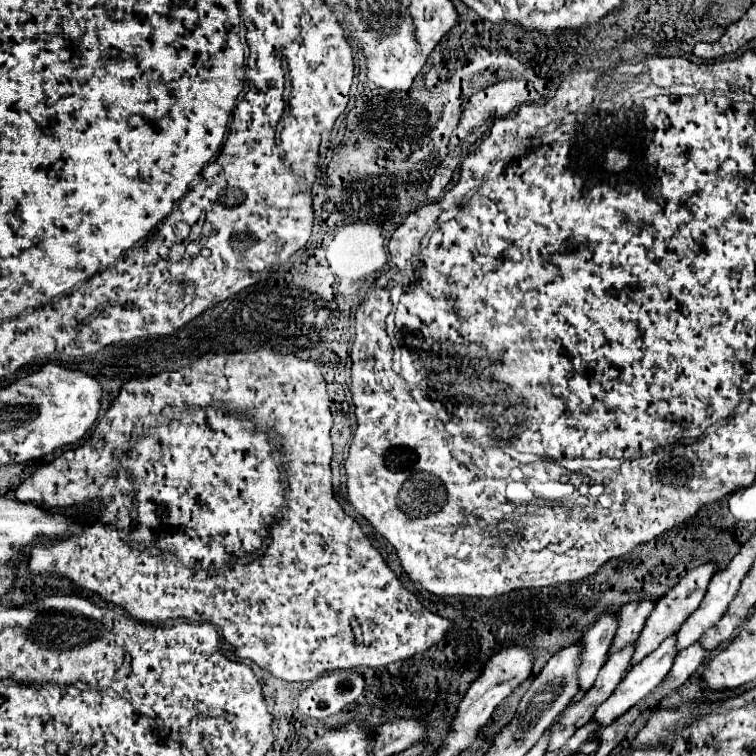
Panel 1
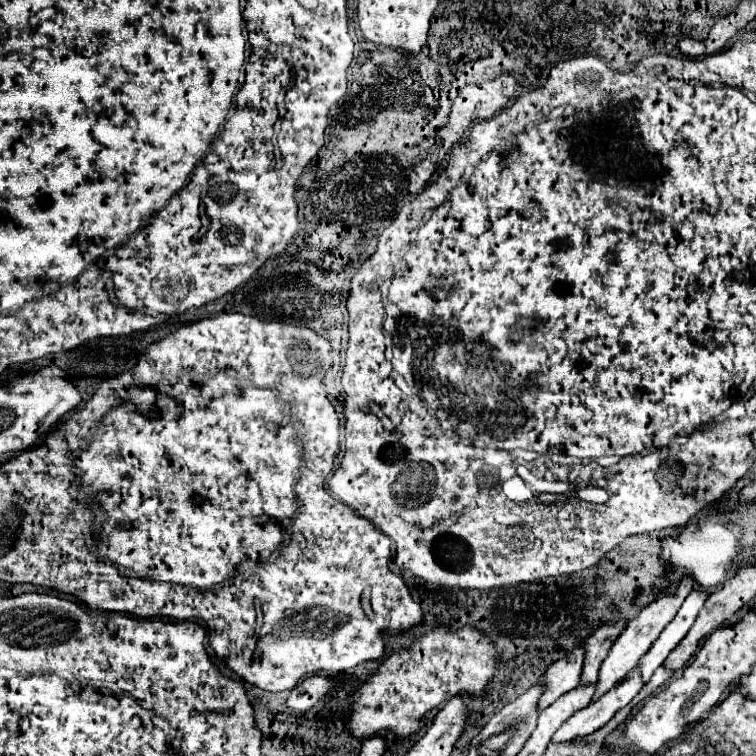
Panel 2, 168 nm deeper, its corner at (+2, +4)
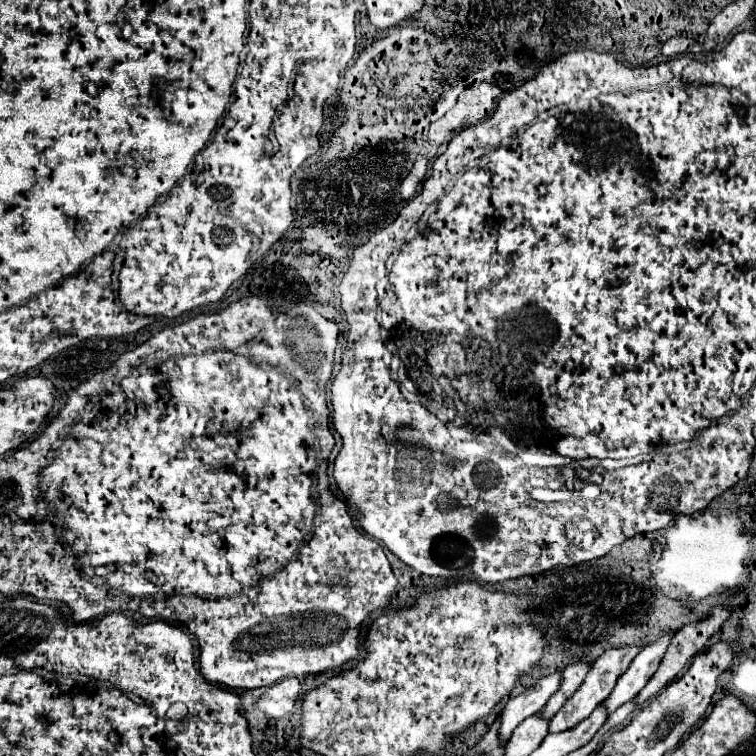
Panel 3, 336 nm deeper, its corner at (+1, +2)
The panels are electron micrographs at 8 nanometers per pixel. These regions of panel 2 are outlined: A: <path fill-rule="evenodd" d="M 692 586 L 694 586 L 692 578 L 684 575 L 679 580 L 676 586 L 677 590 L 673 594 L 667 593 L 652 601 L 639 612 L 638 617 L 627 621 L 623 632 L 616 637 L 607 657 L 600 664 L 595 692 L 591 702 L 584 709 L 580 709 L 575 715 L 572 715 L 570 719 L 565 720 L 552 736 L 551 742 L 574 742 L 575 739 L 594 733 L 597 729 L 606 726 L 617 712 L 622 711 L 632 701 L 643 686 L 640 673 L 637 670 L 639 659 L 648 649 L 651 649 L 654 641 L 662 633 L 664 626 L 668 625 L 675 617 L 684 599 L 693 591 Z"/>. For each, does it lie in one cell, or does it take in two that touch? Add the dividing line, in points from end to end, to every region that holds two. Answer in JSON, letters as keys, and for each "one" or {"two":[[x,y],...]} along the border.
{"A":{"two":[[636,668],[632,668],[609,690],[591,702]]}}

